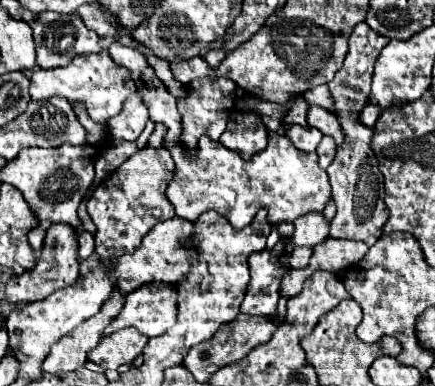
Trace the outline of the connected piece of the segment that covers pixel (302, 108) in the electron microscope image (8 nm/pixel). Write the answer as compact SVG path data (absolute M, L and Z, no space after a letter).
M298 99L296 101L296 105L288 111L288 115L284 117L284 121L288 123L288 125L294 125L294 123L298 123L298 125L308 125L306 123L306 111L308 111L308 103L304 103L302 99Z

